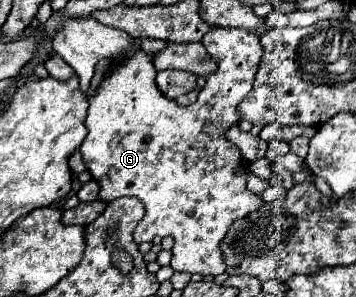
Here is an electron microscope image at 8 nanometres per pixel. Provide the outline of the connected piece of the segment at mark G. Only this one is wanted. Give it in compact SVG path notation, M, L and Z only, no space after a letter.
M69 18L63 28L57 30L53 38L53 50L75 70L81 82L81 90L89 92L93 74L97 70L99 60L109 60L113 68L97 86L97 92L89 96L87 110L87 136L79 148L83 154L83 162L93 178L101 184L99 200L111 202L123 196L135 196L145 204L145 216L133 232L137 244L151 242L155 236L173 236L173 258L171 268L175 272L189 272L201 276L219 276L225 272L225 258L221 254L221 242L237 218L245 218L251 212L259 210L265 202L245 188L245 176L235 174L237 164L243 160L237 146L233 146L225 138L225 130L239 122L237 106L249 94L255 72L259 70L261 60L261 44L259 34L241 28L211 28L201 44L209 52L209 56L217 62L217 70L209 74L209 82L199 92L199 98L191 106L177 106L175 100L165 98L155 84L155 66L151 64L151 56L147 56L129 34L107 28L99 24L95 18Z

